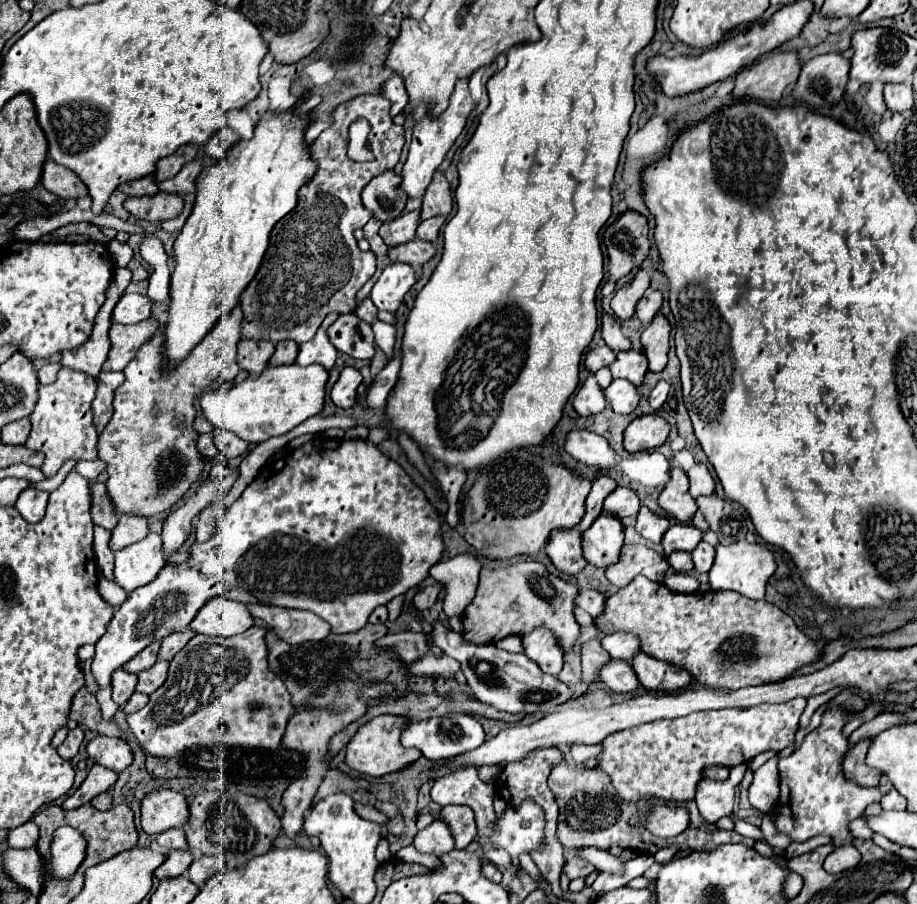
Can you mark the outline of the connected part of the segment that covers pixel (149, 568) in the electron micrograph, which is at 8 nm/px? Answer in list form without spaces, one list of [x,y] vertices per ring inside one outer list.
[[[148,534],[144,540],[118,550],[114,556],[116,584],[126,592],[152,582],[166,564],[162,556],[162,538],[158,534]]]

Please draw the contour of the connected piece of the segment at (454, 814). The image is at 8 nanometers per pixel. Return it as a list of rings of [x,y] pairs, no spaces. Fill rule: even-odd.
[[[444,806],[440,818],[450,826],[456,848],[466,848],[476,838],[476,822],[474,814],[468,806]]]

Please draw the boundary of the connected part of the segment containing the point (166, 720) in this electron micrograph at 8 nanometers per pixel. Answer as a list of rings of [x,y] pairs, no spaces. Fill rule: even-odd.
[[[252,626],[250,630],[232,638],[196,634],[172,658],[168,678],[150,696],[150,702],[142,710],[126,716],[130,732],[136,736],[136,740],[140,740],[140,746],[154,756],[176,756],[188,746],[194,746],[194,744],[210,746],[214,742],[276,750],[284,736],[288,716],[294,708],[284,682],[280,682],[280,678],[268,666],[268,646],[264,636],[266,636],[266,630],[258,626]],[[252,700],[260,700],[264,706],[260,710],[250,710],[248,704]]]

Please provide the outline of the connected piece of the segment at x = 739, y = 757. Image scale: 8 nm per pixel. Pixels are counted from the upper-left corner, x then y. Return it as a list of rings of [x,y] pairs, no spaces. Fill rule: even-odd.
[[[792,698],[782,704],[760,704],[748,710],[726,708],[726,710],[706,710],[694,712],[674,720],[656,720],[646,722],[636,728],[620,730],[610,734],[602,744],[604,752],[598,758],[598,766],[610,776],[618,794],[628,802],[638,802],[644,796],[656,796],[666,802],[682,802],[692,800],[696,792],[696,784],[700,782],[700,774],[706,766],[736,766],[746,764],[754,756],[766,750],[784,750],[794,742],[794,734],[798,730],[800,714],[806,706],[806,698]]]

